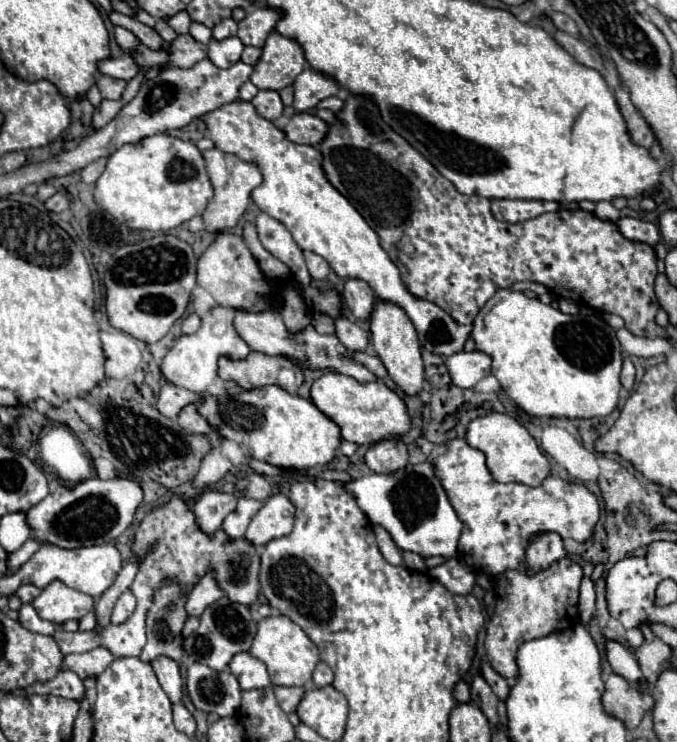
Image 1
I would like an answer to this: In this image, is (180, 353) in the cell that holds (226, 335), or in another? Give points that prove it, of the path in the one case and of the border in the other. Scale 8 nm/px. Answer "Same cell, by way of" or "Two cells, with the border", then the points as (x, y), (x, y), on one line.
Same cell, by way of (226, 336)

